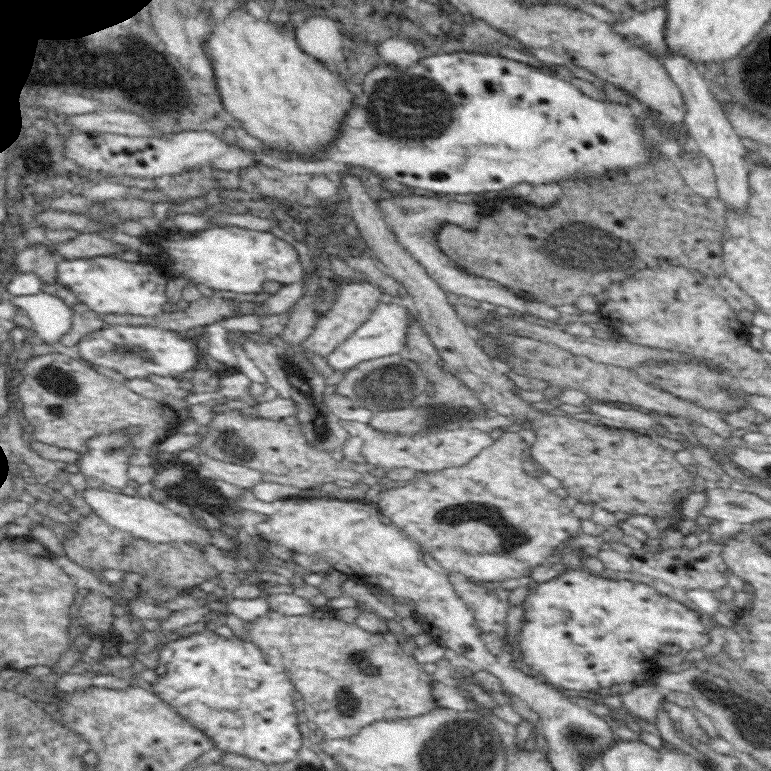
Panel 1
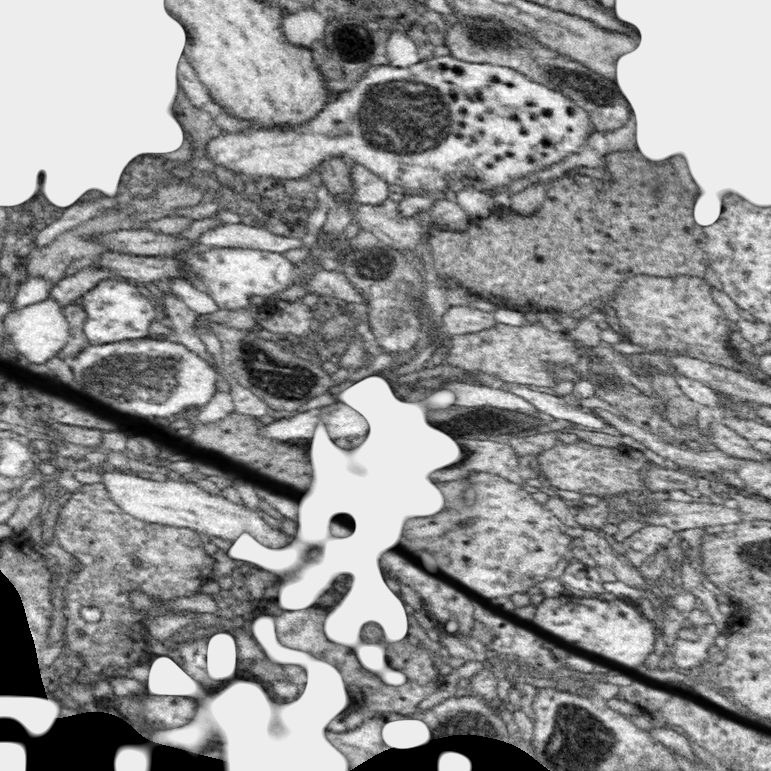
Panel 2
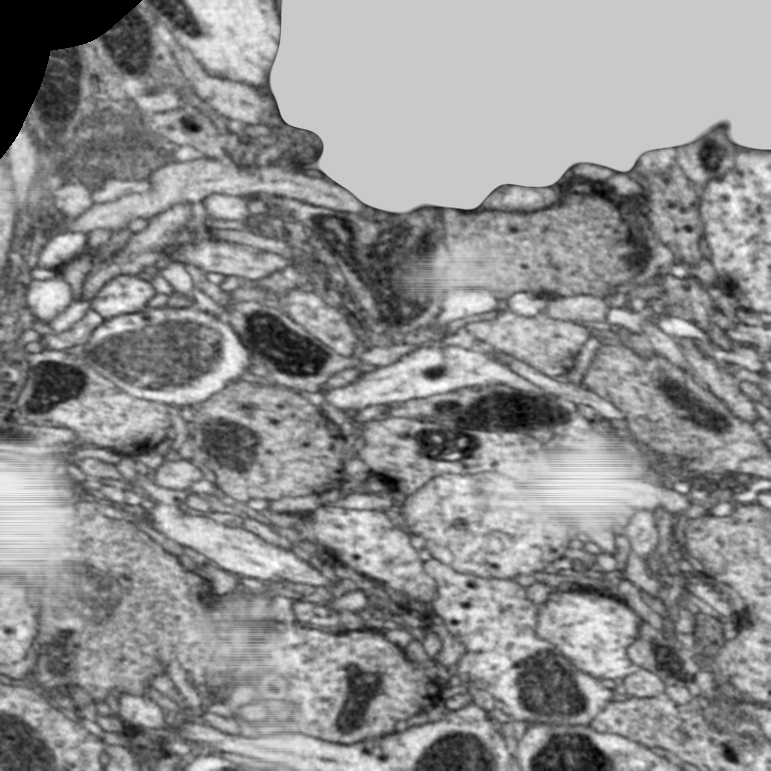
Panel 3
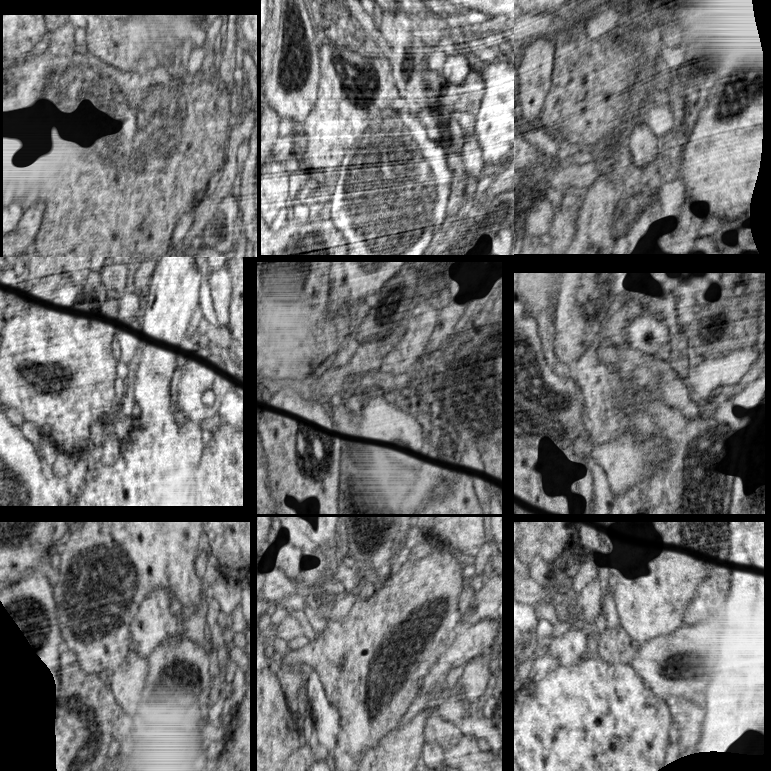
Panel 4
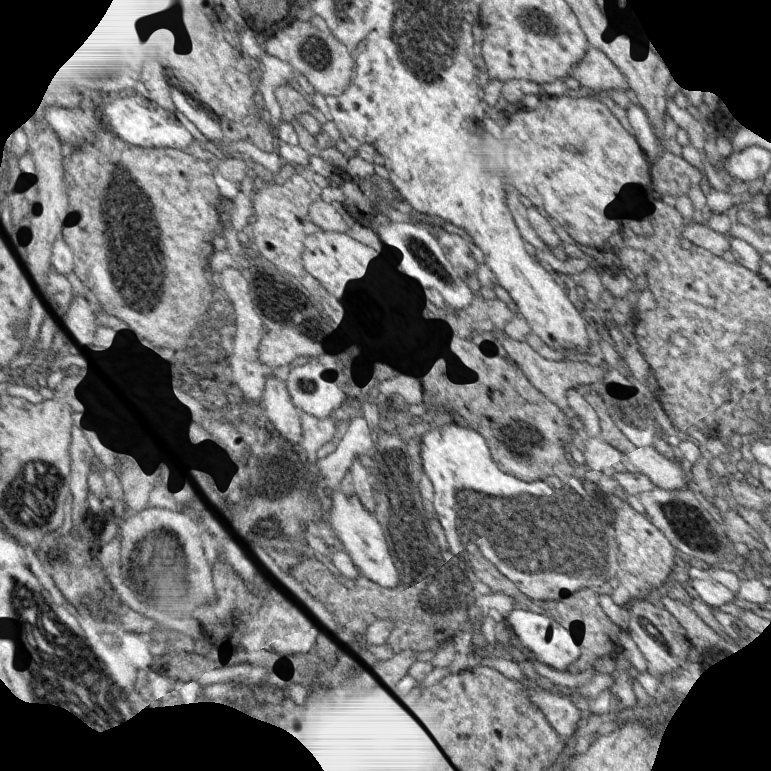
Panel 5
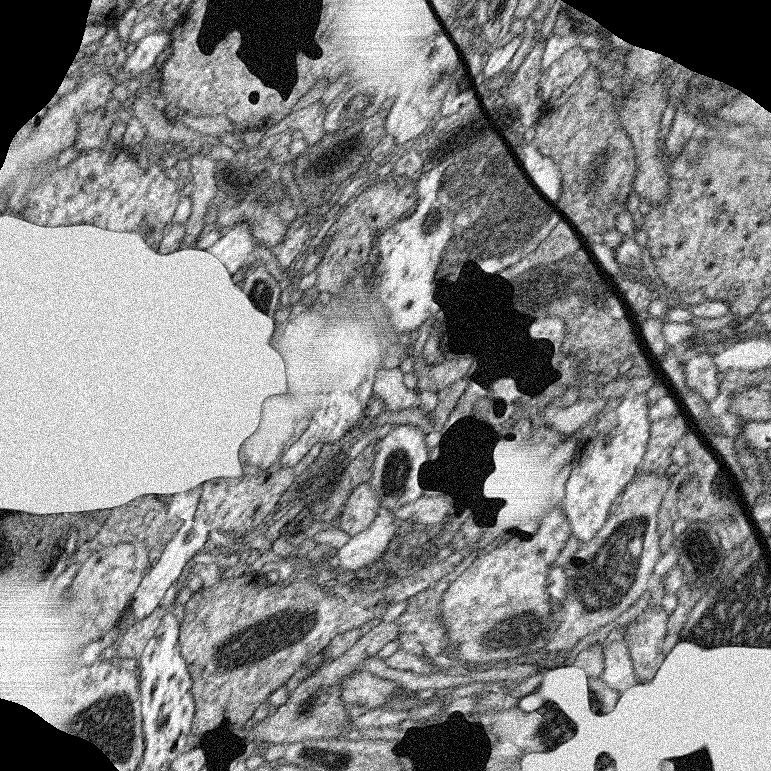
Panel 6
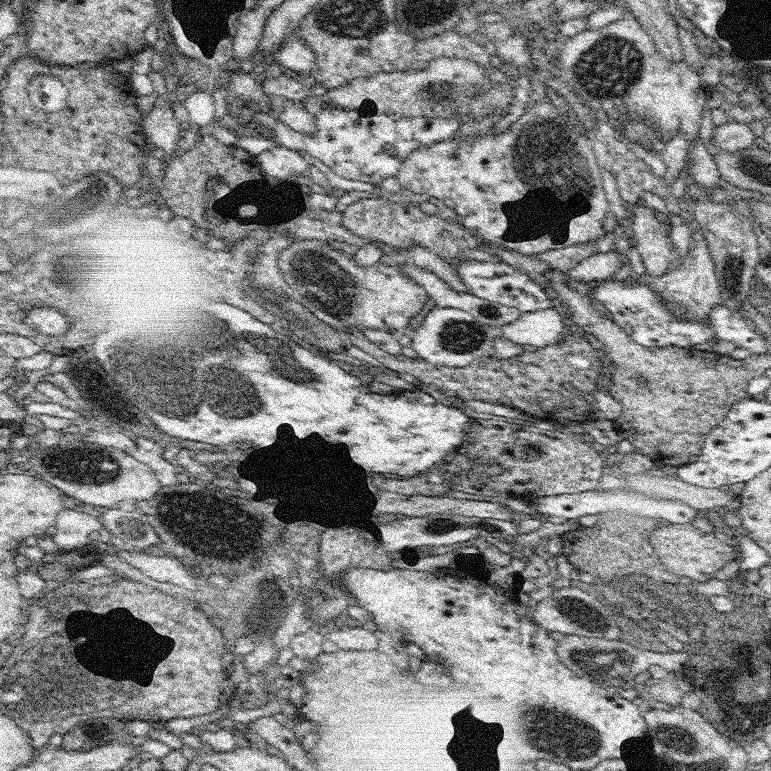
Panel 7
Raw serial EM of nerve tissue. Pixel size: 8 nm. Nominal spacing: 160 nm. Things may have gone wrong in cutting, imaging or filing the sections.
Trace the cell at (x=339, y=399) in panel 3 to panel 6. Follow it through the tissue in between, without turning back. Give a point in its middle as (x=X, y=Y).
(x=399, y=472)

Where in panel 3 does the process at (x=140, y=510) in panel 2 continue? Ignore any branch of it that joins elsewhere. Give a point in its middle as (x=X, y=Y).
(x=235, y=550)

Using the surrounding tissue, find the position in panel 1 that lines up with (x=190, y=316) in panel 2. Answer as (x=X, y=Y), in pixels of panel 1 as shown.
(x=198, y=296)

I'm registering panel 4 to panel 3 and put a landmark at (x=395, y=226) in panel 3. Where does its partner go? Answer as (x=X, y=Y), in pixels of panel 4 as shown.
(x=532, y=394)

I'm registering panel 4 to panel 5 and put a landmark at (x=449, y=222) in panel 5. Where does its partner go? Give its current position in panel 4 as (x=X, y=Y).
(x=186, y=413)

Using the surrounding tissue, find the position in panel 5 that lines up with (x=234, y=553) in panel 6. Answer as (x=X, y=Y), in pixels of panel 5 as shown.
(x=239, y=217)

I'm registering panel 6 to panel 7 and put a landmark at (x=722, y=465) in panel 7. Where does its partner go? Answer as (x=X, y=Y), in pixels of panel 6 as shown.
(x=164, y=662)

